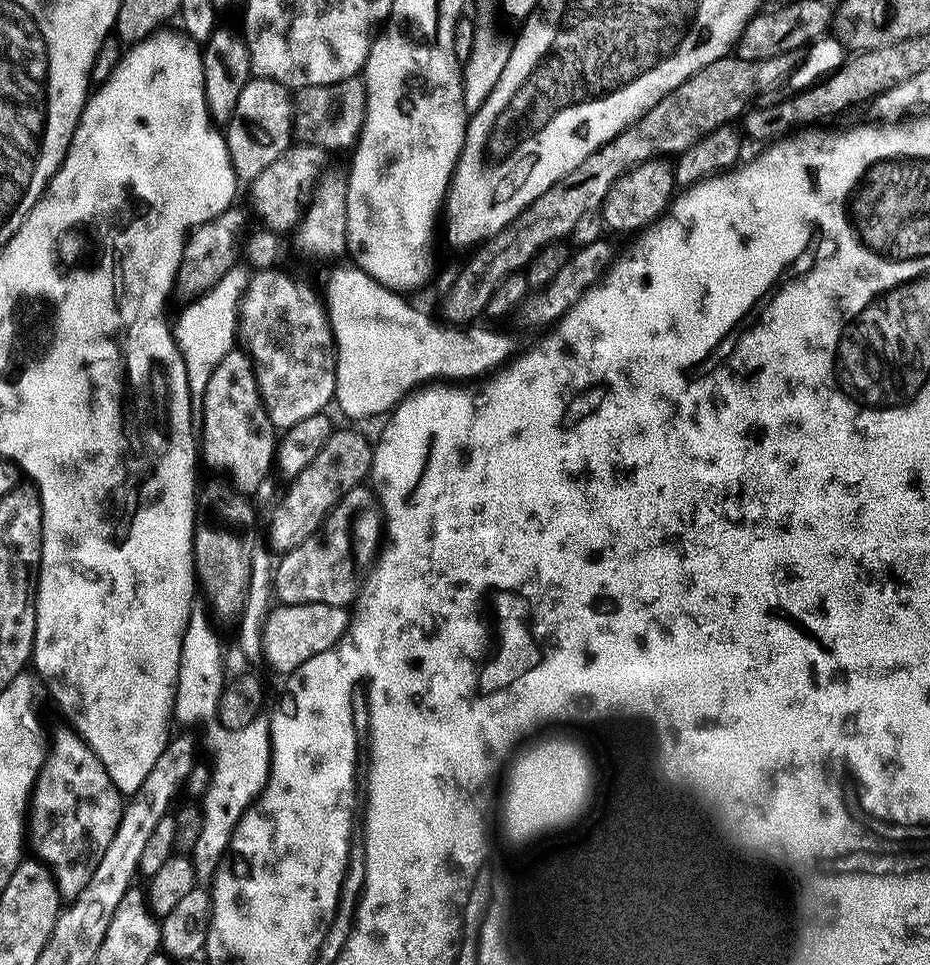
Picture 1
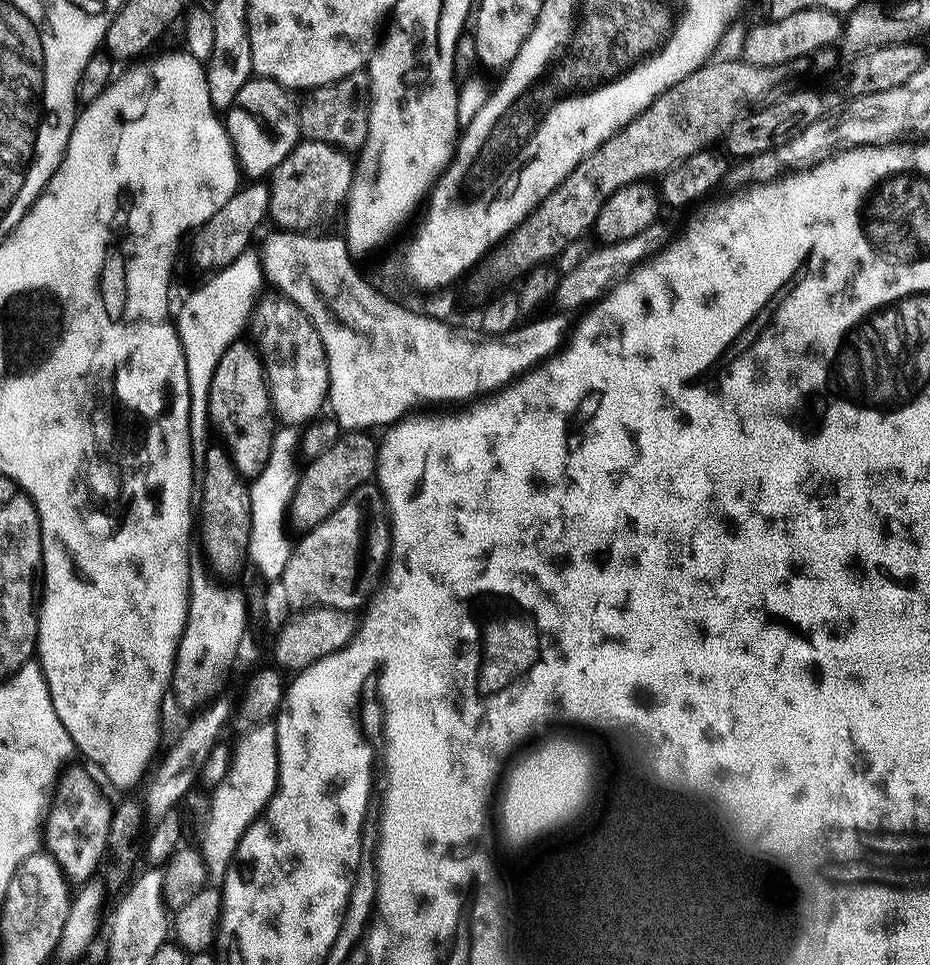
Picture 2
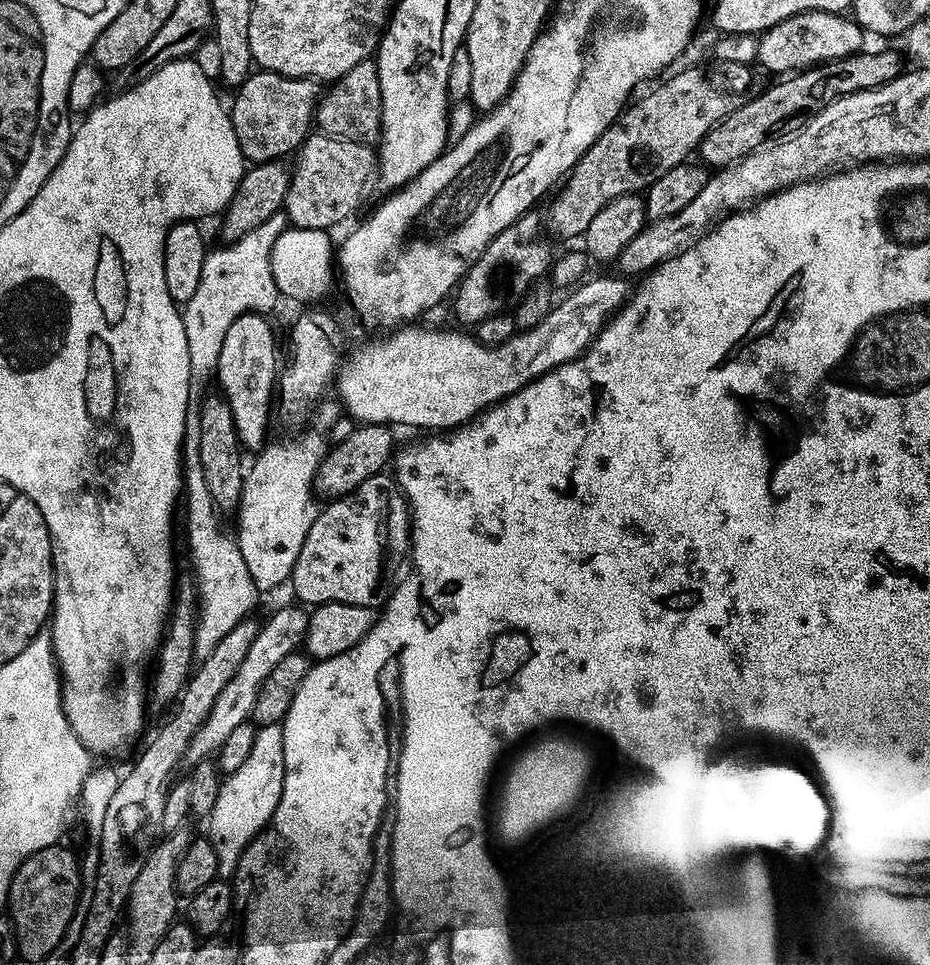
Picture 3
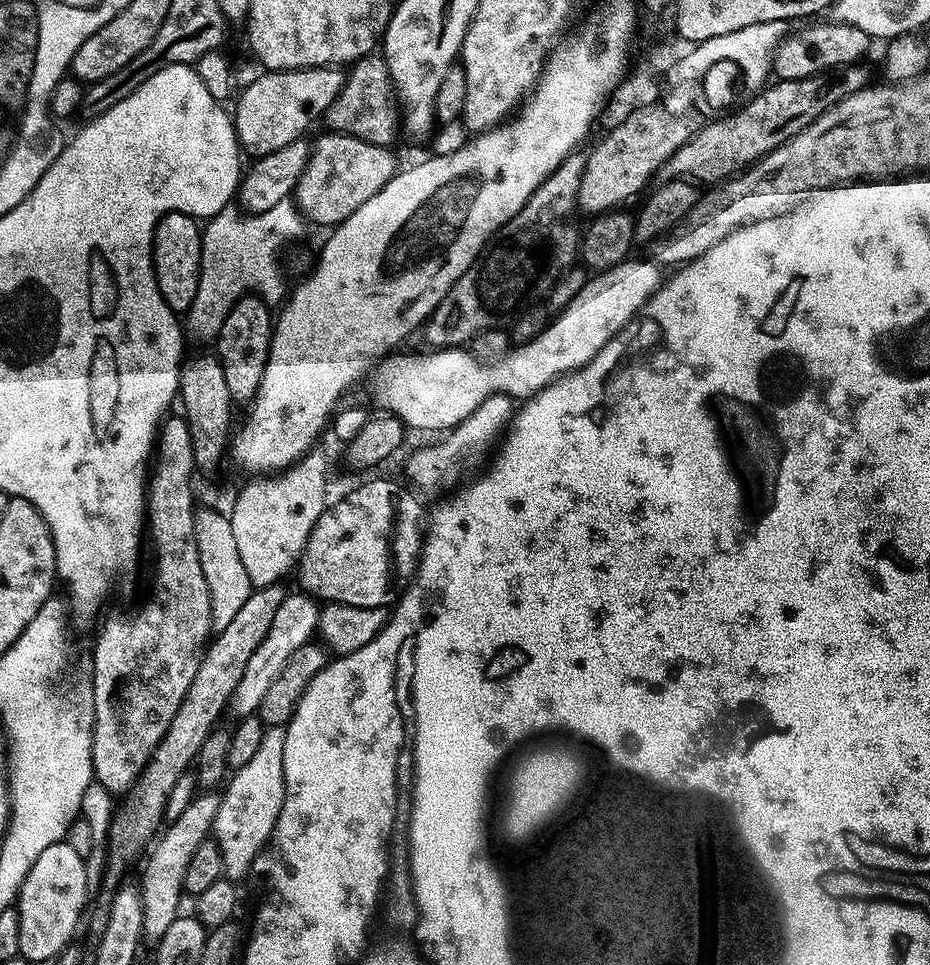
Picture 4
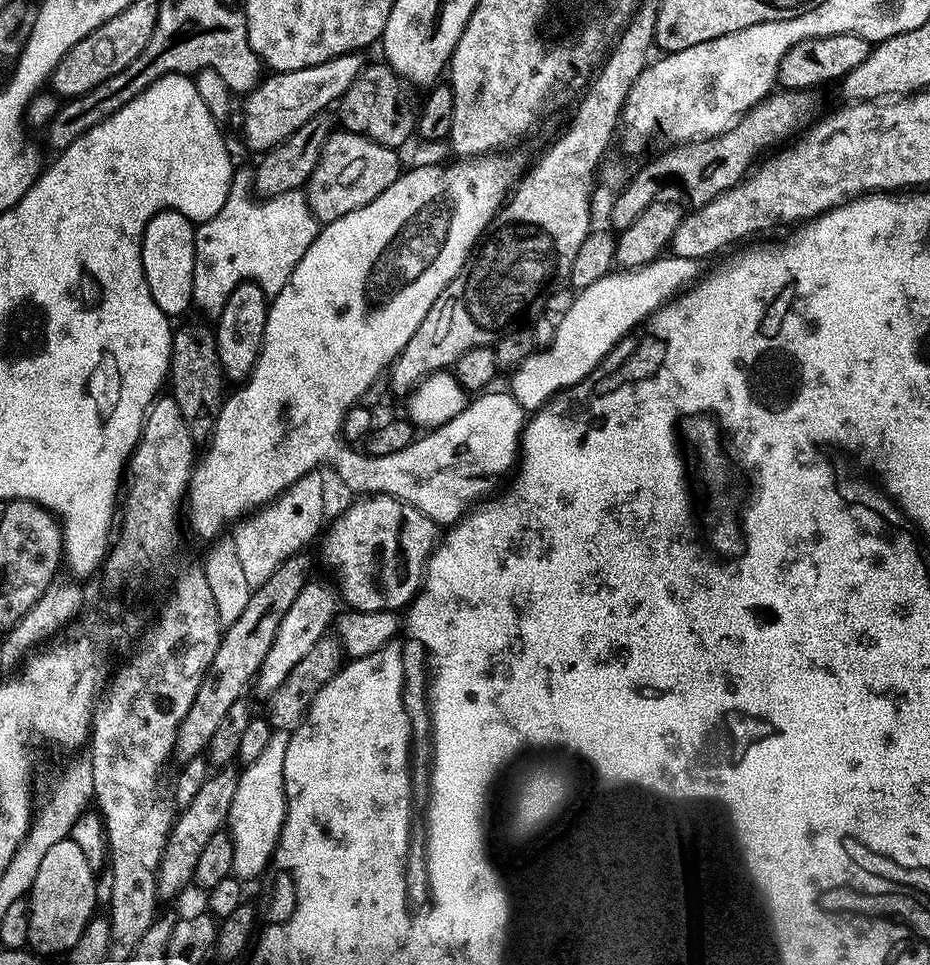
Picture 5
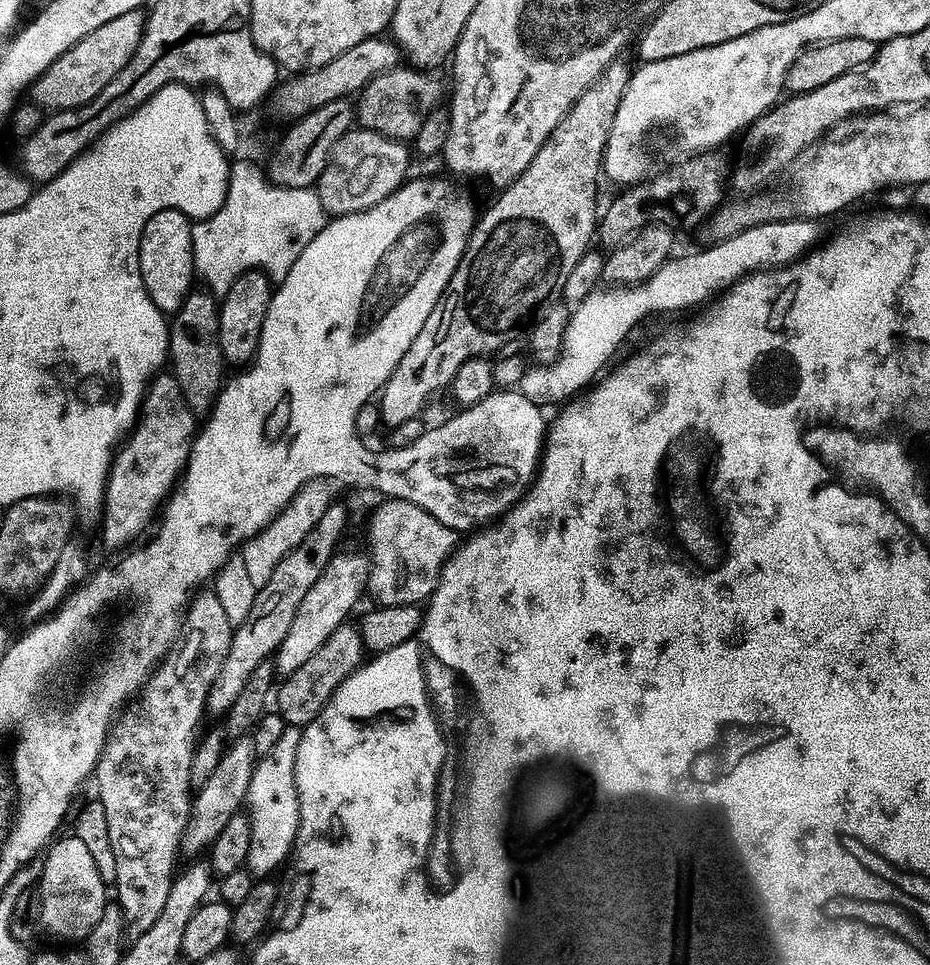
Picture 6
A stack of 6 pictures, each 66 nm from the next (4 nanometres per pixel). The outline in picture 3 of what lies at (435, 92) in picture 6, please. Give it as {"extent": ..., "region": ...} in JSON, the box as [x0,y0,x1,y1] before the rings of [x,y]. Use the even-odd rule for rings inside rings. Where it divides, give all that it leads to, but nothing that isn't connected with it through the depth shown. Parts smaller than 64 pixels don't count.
{"extent":[315,58,382,146],"region":[[[369,58],[354,66],[354,70],[340,77],[329,88],[332,89],[329,92],[327,89],[316,105],[315,127],[330,138],[369,146],[375,145],[380,139],[382,118],[382,90],[378,82],[375,59]]]}

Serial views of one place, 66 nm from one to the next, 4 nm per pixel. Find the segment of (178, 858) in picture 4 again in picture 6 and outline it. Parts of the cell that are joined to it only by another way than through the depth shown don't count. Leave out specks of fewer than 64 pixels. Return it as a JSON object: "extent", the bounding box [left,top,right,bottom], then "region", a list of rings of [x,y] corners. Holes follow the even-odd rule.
{"extent":[180,735,257,858],"region":[[[251,735],[239,736],[225,747],[214,774],[206,778],[206,782],[199,785],[198,791],[192,798],[192,813],[186,822],[186,830],[180,839],[180,851],[188,858],[196,858],[200,851],[211,849],[218,834],[226,830],[226,822],[234,818],[245,807],[244,798],[250,786],[252,771],[256,769],[257,762],[254,742]]]}

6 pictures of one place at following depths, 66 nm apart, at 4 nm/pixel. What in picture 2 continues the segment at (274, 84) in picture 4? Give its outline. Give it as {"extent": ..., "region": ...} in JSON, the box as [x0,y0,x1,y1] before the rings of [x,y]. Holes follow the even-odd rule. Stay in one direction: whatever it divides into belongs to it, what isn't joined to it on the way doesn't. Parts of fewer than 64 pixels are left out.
{"extent":[226,78,302,178],"region":[[[253,78],[238,90],[238,98],[226,112],[228,137],[236,152],[236,163],[248,178],[264,178],[278,167],[302,139],[297,97],[278,82]]]}

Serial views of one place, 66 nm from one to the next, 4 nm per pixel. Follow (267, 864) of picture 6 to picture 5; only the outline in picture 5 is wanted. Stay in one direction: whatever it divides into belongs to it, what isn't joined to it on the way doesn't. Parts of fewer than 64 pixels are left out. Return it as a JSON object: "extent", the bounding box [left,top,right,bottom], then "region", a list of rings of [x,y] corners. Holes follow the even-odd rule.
{"extent":[226,731,288,882],"region":[[[273,731],[268,743],[266,762],[245,764],[236,777],[234,800],[230,802],[226,831],[232,837],[232,876],[241,882],[254,879],[267,864],[269,867],[280,842],[280,831],[288,809],[288,799],[284,796],[288,737],[287,731]]]}

